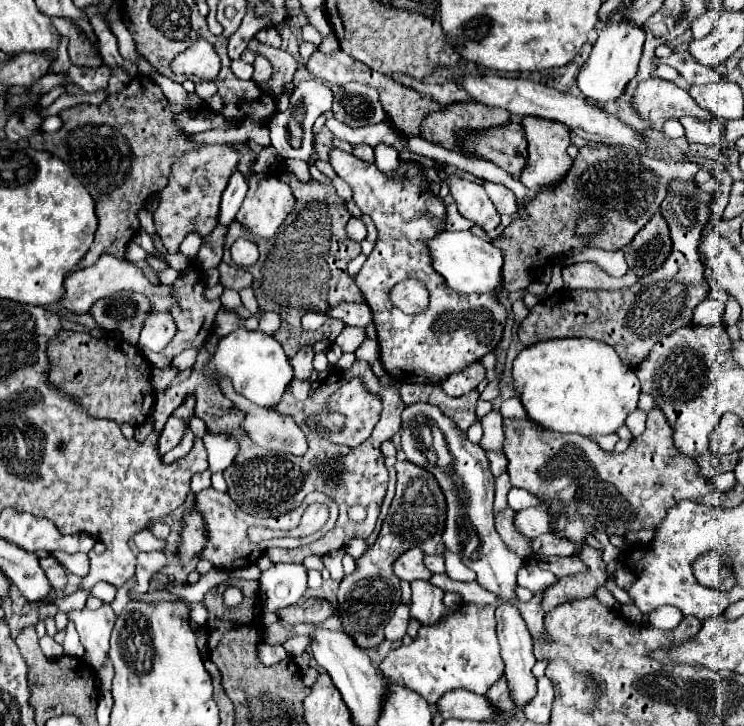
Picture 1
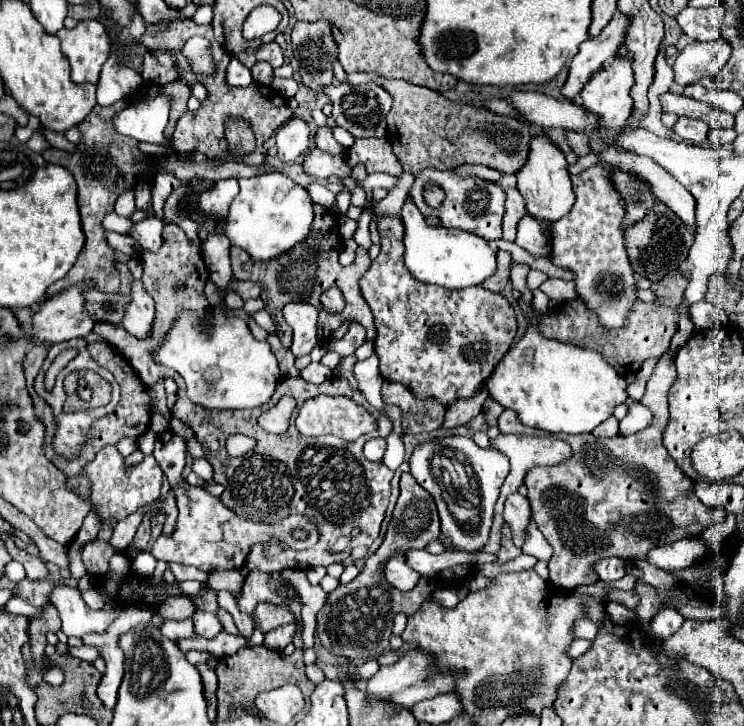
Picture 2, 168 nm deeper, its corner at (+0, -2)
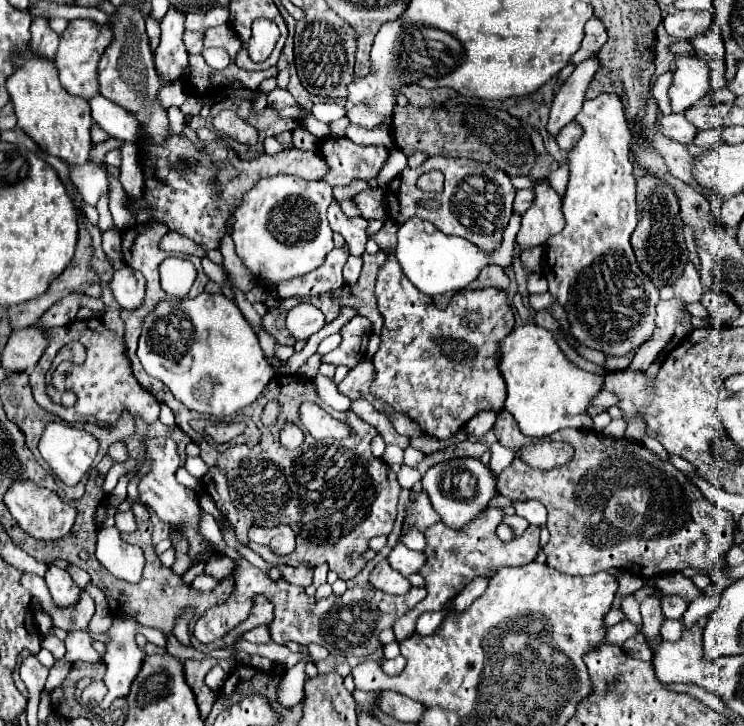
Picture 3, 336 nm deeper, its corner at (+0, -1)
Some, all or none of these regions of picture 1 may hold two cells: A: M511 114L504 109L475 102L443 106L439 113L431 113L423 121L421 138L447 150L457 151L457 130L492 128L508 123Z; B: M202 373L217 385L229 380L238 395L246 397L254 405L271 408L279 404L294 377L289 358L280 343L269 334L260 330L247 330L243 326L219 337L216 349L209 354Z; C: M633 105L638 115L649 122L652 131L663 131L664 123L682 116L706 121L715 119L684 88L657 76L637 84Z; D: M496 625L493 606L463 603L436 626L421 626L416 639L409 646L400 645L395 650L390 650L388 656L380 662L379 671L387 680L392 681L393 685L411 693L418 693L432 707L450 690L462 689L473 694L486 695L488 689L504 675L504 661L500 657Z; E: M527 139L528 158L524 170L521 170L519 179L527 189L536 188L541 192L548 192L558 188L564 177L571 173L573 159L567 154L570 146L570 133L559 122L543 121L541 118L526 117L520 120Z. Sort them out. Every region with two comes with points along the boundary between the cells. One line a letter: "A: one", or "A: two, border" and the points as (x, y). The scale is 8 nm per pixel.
A: one
B: one
C: one
D: one
E: one

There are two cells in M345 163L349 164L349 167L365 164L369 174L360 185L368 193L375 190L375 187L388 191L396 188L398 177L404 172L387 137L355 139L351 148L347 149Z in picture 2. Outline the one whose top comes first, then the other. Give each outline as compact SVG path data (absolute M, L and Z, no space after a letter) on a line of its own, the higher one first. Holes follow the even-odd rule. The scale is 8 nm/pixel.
M387 137L355 139L351 148L347 149L345 163L349 167L363 163L368 173L385 172L400 177L404 172Z
M376 172L369 173L360 185L368 192L371 193L375 187L384 188L384 190L392 190L398 184L398 177L390 175L390 173Z

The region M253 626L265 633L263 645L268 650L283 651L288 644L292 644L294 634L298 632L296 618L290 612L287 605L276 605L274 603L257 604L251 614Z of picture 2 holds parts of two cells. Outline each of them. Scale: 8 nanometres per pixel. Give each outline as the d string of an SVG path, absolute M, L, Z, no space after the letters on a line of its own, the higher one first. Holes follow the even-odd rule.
M274 603L257 604L251 614L251 619L254 622L253 626L264 633L271 632L286 624L296 624L296 618L286 604L282 606Z
M286 624L285 626L278 627L271 632L265 633L263 645L268 650L283 651L288 644L292 644L296 632L298 632L296 624Z

